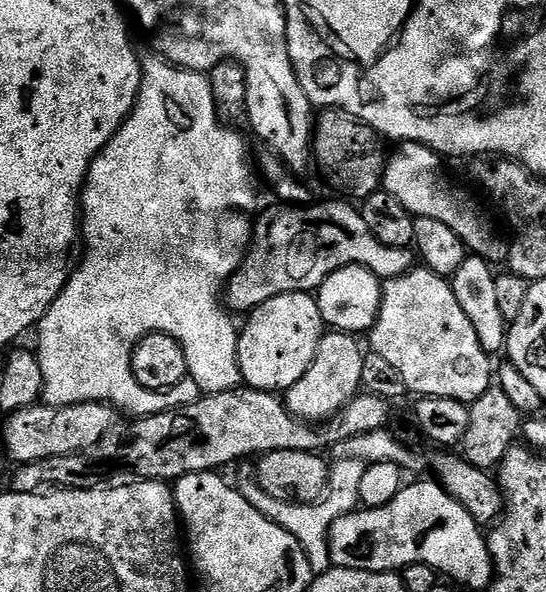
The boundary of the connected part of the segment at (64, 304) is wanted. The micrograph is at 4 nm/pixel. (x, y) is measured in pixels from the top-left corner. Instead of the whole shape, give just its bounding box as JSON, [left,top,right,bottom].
[34,55,256,419]

